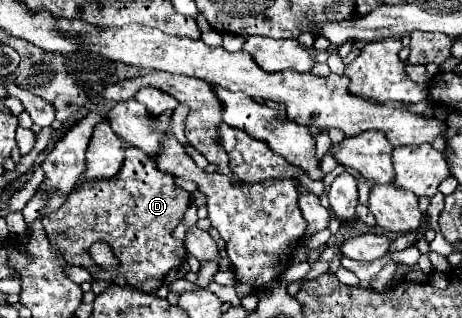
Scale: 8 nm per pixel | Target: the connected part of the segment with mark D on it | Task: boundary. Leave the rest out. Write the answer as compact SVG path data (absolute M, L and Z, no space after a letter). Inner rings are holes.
M127 148L125 164L117 176L81 182L67 196L63 206L51 214L45 214L41 222L53 252L57 252L65 262L85 266L95 278L115 280L115 284L153 294L159 286L147 286L147 282L163 282L163 276L171 268L185 262L185 246L183 242L173 240L171 232L181 222L189 200L189 192L181 190L171 174L161 172L157 164L139 148ZM93 242L105 242L111 246L119 260L117 270L107 272L93 262L89 254Z

